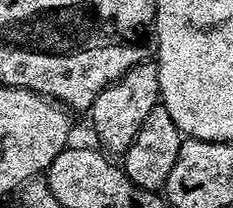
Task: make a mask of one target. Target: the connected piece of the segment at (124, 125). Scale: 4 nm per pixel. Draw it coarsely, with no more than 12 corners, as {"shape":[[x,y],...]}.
{"shape":[[155,63],[136,64],[92,103],[99,147],[123,157],[159,103]]}

